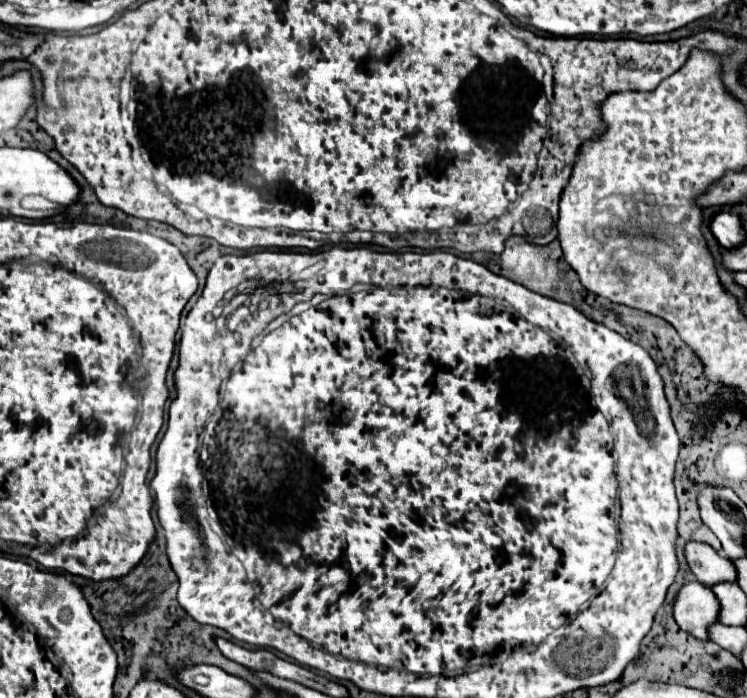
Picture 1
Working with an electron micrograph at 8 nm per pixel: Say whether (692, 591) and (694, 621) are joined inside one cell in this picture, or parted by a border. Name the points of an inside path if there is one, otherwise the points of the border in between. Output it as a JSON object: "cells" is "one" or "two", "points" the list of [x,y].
{"cells":"one","points":[[696,606]]}

